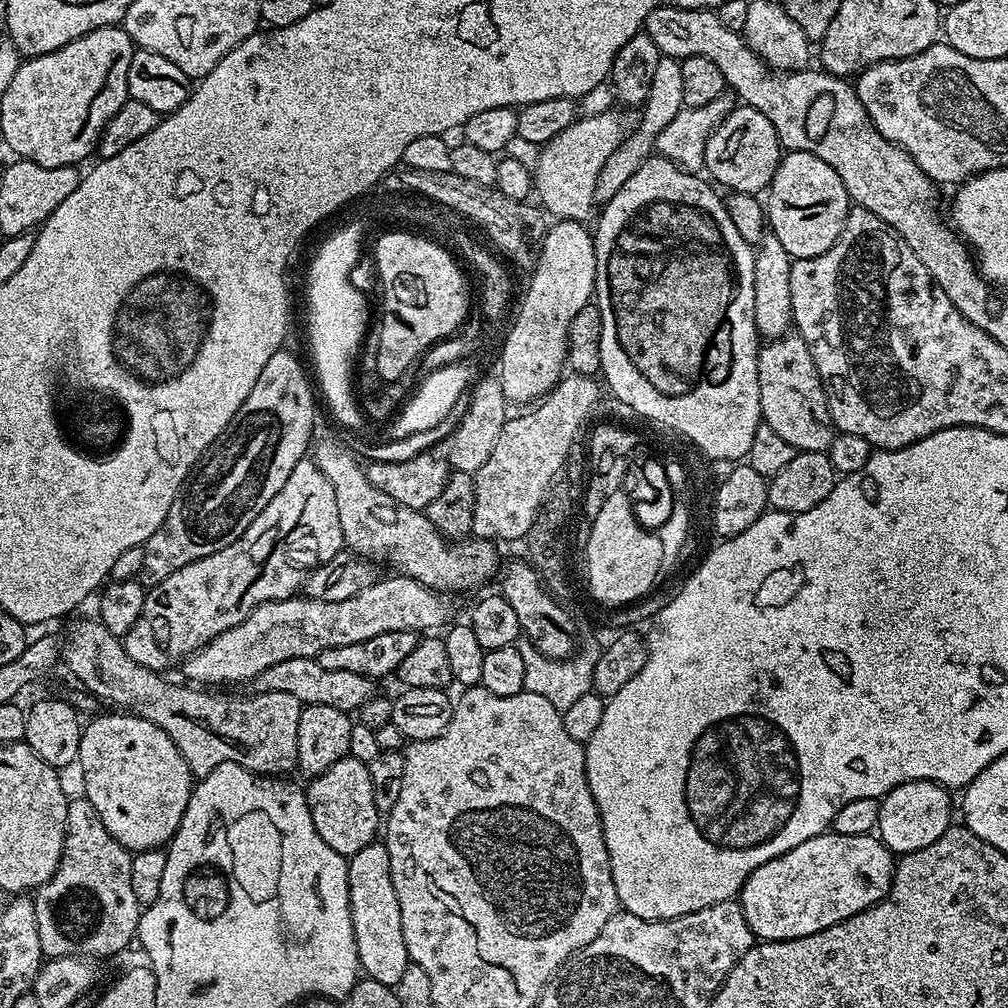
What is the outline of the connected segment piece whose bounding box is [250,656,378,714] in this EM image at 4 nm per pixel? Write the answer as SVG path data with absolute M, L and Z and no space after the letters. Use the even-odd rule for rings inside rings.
M307 656L306 658L290 658L280 662L278 666L267 668L251 681L250 688L257 692L285 692L294 694L302 706L321 704L334 706L334 710L342 710L349 714L359 713L360 707L370 702L378 694L377 681L370 676L354 674L350 670L326 670L320 665L319 659Z

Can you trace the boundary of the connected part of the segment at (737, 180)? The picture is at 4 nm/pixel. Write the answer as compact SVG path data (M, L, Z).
M736 106L733 107L731 114L716 127L714 134L710 134L706 142L704 166L707 175L721 189L728 192L745 192L755 196L763 193L774 178L780 165L781 155L780 139L774 126L770 126L770 118L766 118L766 114L753 108Z

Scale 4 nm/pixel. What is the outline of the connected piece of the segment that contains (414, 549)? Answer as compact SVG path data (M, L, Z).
M332 440L318 444L314 448L314 459L322 474L330 478L330 486L334 486L344 543L355 555L373 562L385 560L392 567L389 569L414 578L422 586L441 594L472 592L487 580L497 579L502 559L496 553L497 545L493 541L465 538L456 543L449 542L423 511L394 502L394 498L382 494L382 490L372 485L365 465L359 459L356 461L342 445Z

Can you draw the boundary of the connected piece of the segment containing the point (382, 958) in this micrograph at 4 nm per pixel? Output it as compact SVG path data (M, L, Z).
M383 842L362 846L358 854L347 857L350 882L350 918L354 922L354 942L358 946L361 973L382 986L395 989L408 965L406 938L402 938L402 910L390 878L390 854Z

